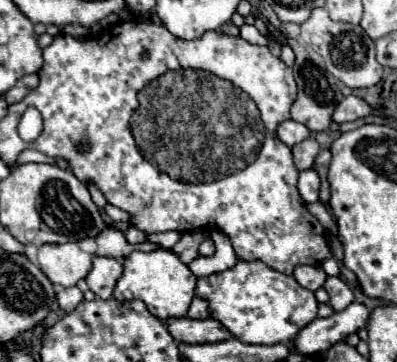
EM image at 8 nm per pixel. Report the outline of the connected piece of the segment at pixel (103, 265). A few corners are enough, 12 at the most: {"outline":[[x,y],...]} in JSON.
{"outline":[[94,256],[86,284],[108,300],[122,274],[120,260]]}

